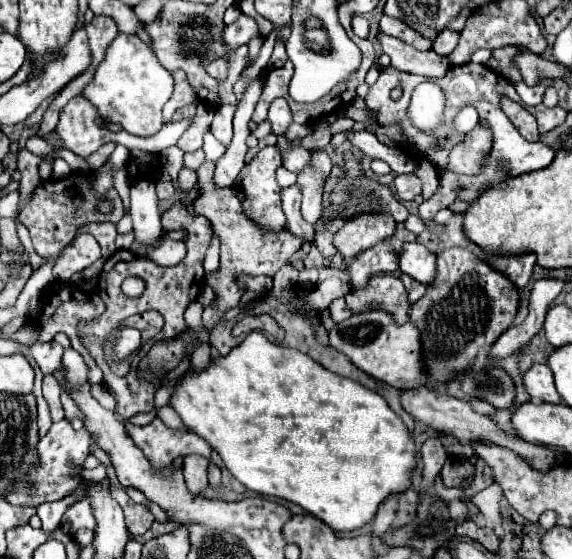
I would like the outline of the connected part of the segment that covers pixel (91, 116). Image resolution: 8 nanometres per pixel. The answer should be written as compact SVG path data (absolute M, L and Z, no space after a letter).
M78 95L74 99L68 101L68 105L60 111L60 121L58 121L58 135L62 137L64 141L64 147L74 151L76 155L80 157L90 157L100 145L108 143L108 141L116 141L116 143L122 143L126 145L128 149L140 149L140 151L162 151L162 137L154 137L154 139L142 139L142 137L136 137L136 135L130 135L126 131L110 131L106 127L108 123L100 117L98 109L94 105L90 105L90 101L86 101L86 97Z

